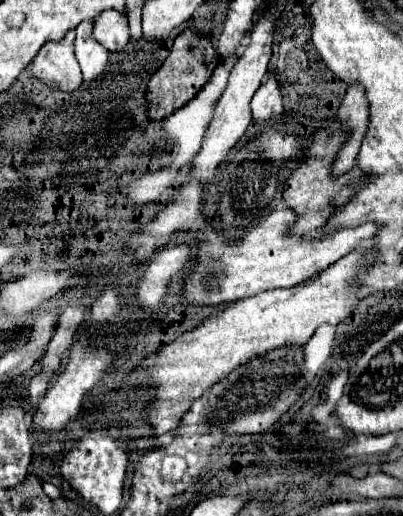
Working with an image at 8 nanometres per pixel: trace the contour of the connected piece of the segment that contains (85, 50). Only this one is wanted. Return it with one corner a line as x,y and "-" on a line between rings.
92,20
82,22
76,28
76,58
80,62
86,82
100,76
108,62
108,50
98,40
94,40
92,28
94,28

